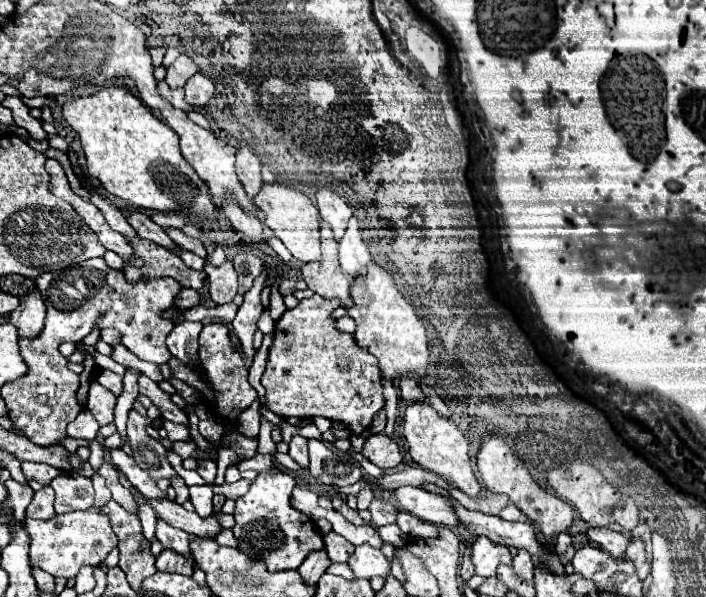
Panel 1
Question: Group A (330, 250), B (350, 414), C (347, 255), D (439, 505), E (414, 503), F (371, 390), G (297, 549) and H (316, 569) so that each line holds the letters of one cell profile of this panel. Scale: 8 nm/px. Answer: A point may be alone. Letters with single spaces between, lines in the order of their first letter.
A
B F
C
D E
G
H

